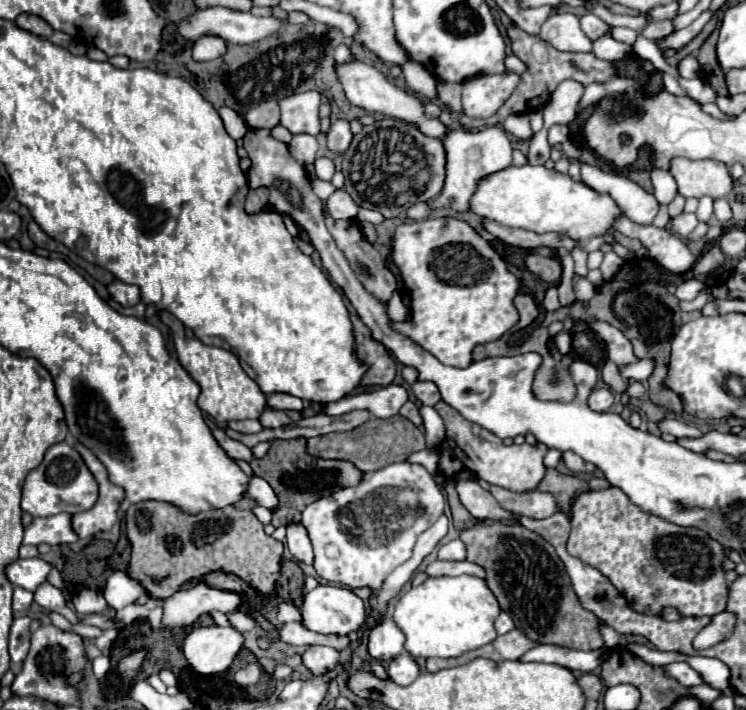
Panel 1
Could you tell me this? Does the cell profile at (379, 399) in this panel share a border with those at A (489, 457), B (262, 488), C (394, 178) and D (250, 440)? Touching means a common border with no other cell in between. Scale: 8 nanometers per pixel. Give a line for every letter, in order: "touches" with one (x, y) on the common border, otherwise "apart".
A: apart
B: apart
C: apart
D: touches (347, 412)

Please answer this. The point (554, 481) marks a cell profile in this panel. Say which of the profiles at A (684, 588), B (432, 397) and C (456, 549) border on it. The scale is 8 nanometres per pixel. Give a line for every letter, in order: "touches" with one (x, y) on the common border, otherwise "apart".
A: touches (573, 502)
B: apart
C: apart

